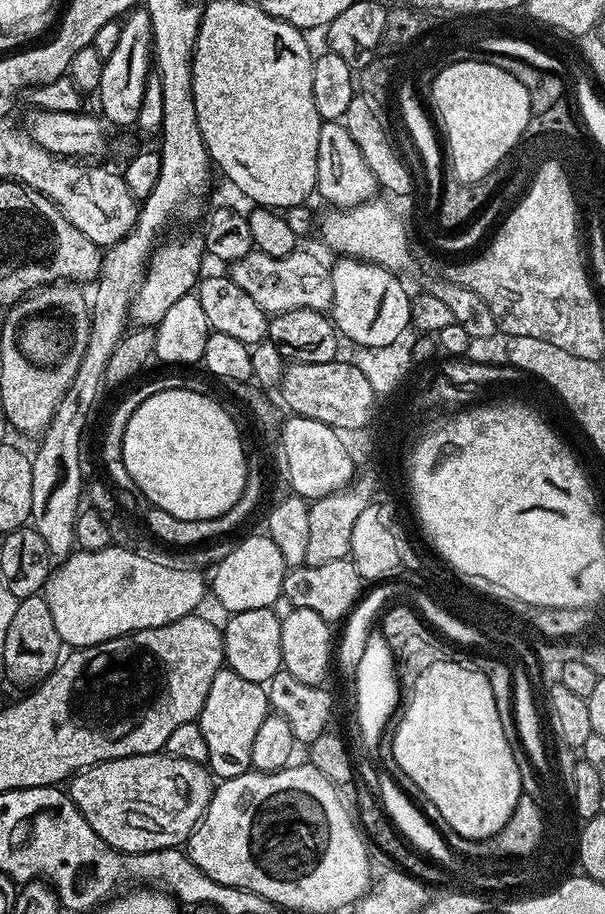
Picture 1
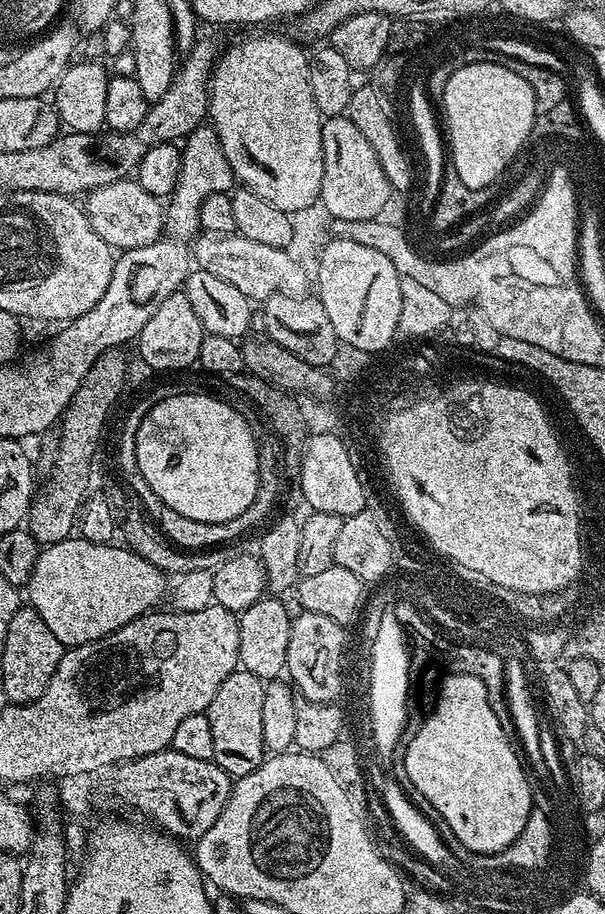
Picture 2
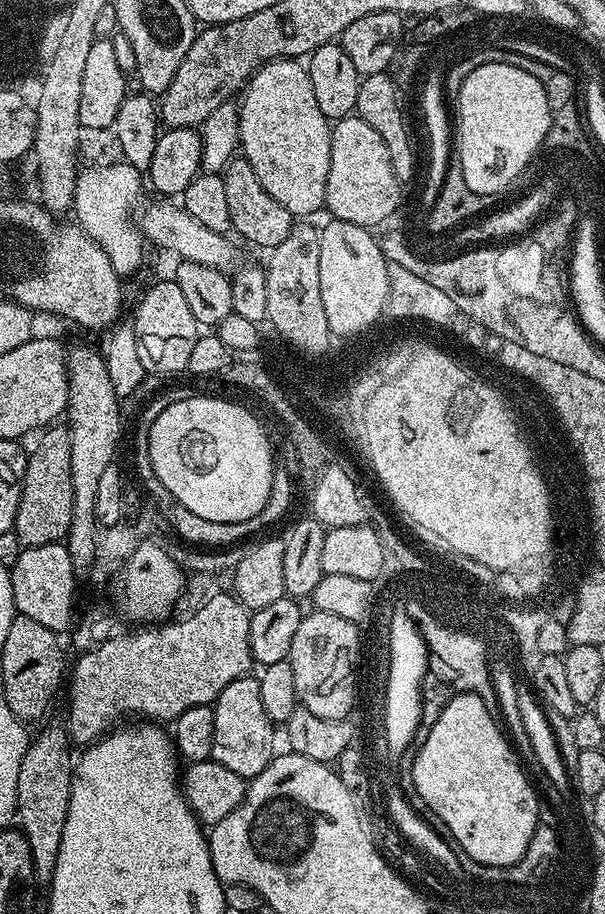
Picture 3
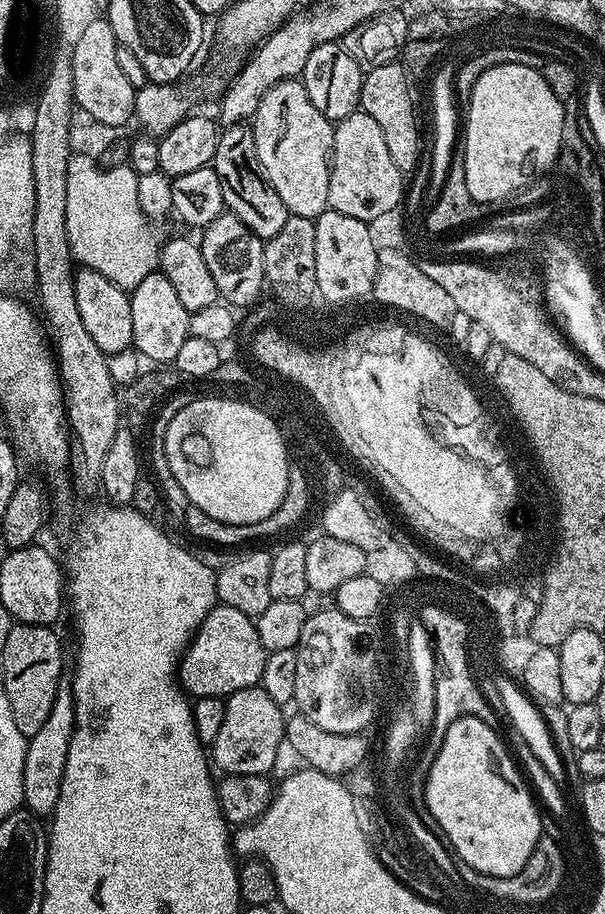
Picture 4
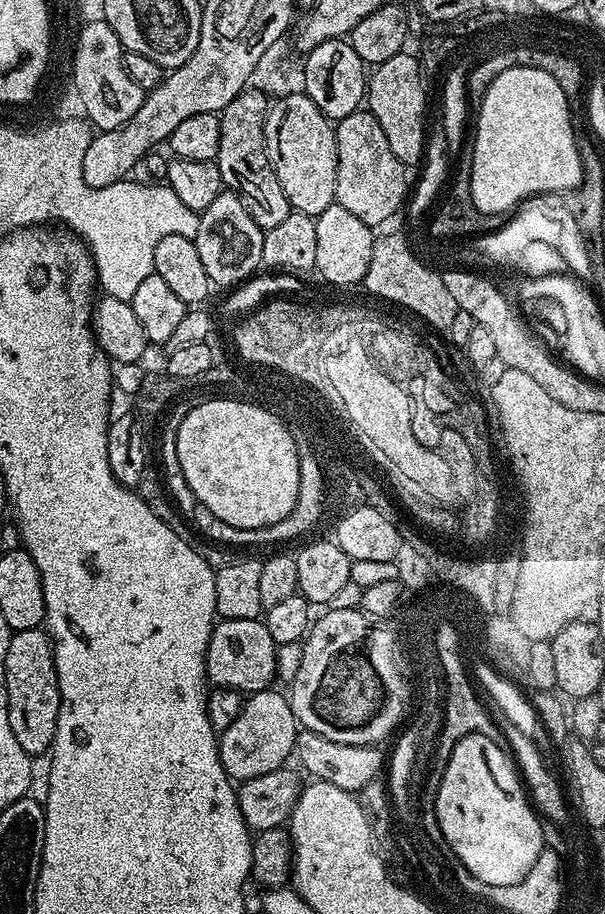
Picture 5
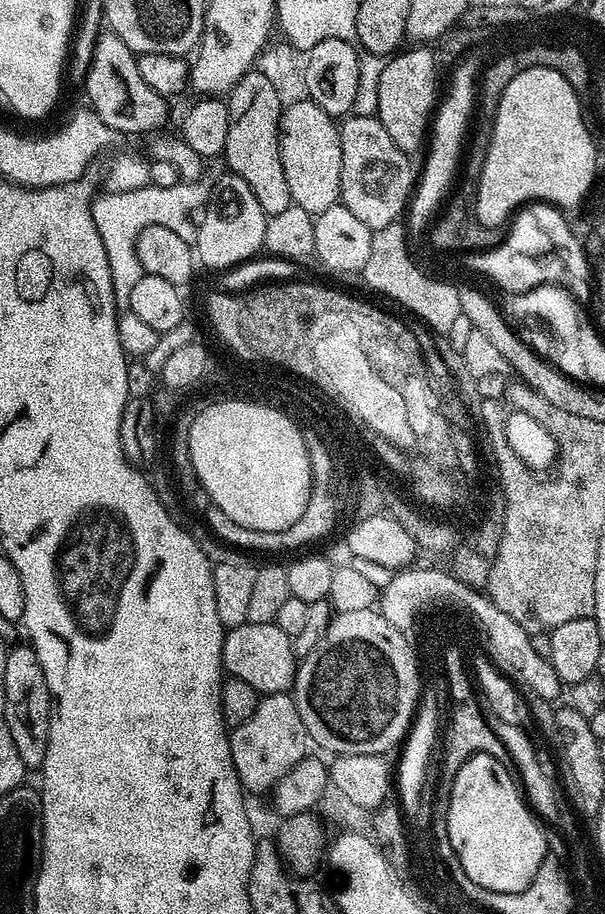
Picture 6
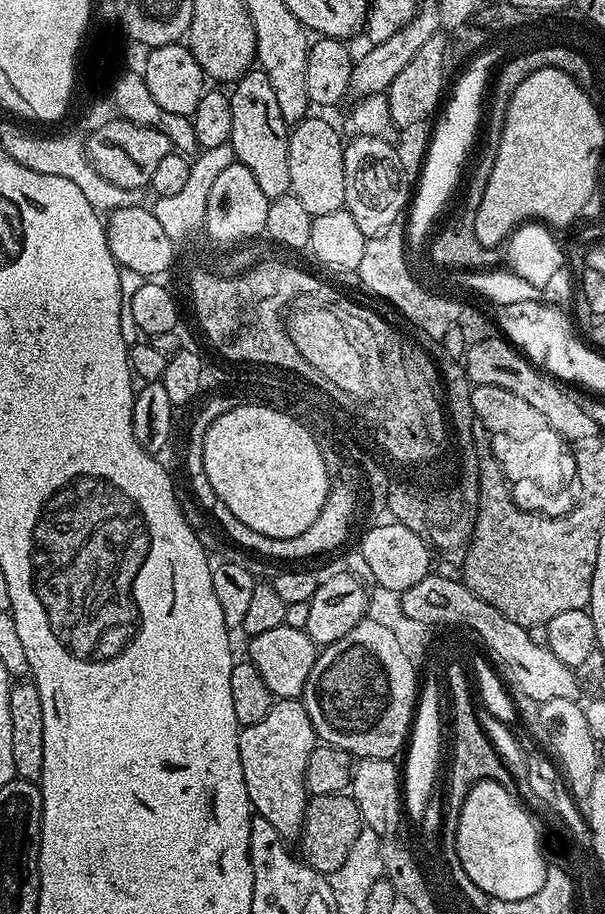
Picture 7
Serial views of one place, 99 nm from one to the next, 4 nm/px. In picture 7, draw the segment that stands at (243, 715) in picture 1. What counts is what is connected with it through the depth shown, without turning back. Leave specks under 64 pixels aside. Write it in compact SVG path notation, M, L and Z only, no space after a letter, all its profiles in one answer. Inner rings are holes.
M277 699L272 709L257 724L240 729L240 761L246 778L246 790L255 815L266 818L278 834L296 838L304 825L310 795L304 784L310 754L318 745L318 737L299 699Z

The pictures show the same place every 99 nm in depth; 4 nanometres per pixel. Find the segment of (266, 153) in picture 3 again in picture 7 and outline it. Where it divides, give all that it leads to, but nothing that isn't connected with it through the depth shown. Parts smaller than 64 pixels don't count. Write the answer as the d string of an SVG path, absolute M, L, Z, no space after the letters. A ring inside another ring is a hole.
M312 114L296 124L288 137L291 195L296 196L298 202L302 202L302 207L310 210L313 217L334 214L344 208L346 198L345 141L340 140L342 132L337 125L336 128L330 121L319 120Z

